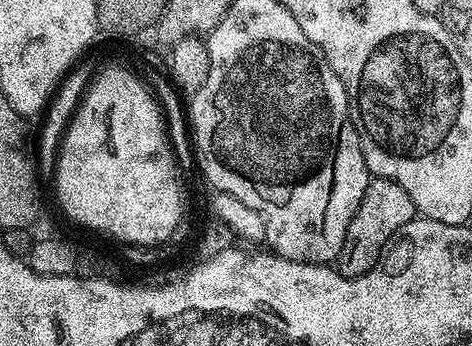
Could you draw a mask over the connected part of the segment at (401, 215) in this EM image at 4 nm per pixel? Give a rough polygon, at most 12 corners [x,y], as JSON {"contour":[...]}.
{"contour":[[372,177],[335,268],[366,275],[417,212],[398,183]]}

